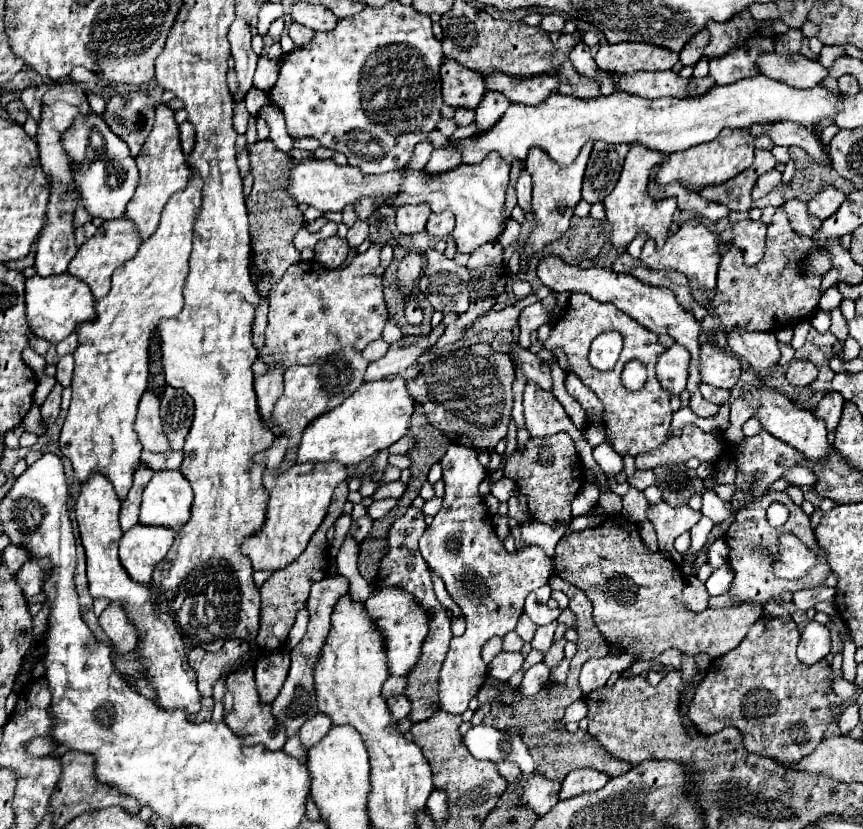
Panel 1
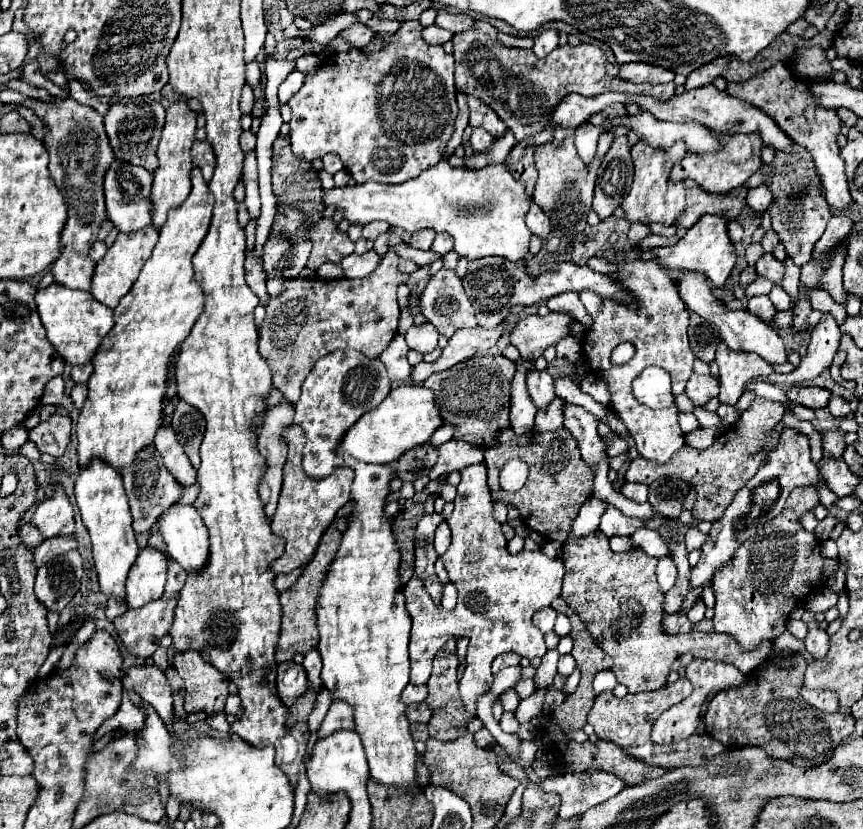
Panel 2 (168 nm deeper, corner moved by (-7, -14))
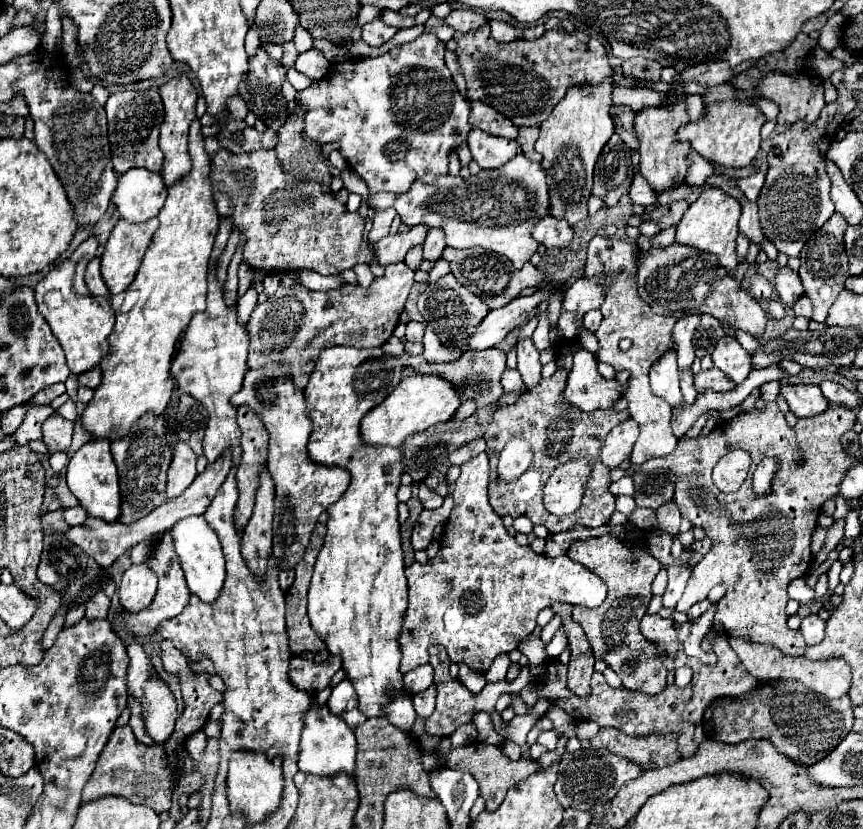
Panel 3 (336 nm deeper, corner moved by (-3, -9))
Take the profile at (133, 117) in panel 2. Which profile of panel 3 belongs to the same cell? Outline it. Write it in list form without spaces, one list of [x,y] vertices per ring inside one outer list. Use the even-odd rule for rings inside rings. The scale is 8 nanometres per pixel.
[[[155,89],[115,91],[109,95],[105,111],[109,121],[109,143],[111,143],[111,157],[115,171],[123,173],[129,171],[131,167],[145,167],[149,171],[159,173],[163,165],[163,153],[157,145],[159,125],[163,121],[163,103],[159,93]]]

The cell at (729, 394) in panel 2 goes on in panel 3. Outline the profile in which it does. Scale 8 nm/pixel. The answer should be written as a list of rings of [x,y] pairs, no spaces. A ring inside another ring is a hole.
[[[725,335],[717,343],[711,357],[713,357],[715,367],[721,369],[729,377],[729,381],[733,381],[735,385],[739,385],[749,375],[749,371],[753,369],[751,353],[747,353],[741,347],[741,343],[731,335]]]

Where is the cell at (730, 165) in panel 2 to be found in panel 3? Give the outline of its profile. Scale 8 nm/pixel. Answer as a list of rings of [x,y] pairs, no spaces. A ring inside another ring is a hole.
[[[729,83],[711,87],[705,93],[705,105],[707,105],[705,117],[697,123],[683,125],[677,133],[677,141],[689,141],[691,147],[711,163],[737,169],[737,167],[751,165],[751,161],[755,159],[761,143],[759,131],[765,123],[765,115],[757,107],[737,101],[733,97],[733,91],[735,89]]]

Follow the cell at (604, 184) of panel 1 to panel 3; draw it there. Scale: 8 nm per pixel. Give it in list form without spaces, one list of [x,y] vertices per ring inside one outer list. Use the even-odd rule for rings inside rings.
[[[613,133],[595,165],[593,195],[603,199],[607,207],[613,207],[629,191],[633,173],[631,149],[625,147],[617,133]]]

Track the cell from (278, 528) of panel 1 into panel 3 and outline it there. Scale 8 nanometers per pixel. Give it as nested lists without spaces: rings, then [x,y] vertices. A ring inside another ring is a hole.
[[[267,365],[265,369],[249,369],[239,393],[231,397],[235,407],[251,405],[269,431],[267,469],[275,481],[275,521],[273,521],[273,555],[281,567],[291,569],[309,545],[309,537],[319,515],[333,505],[349,487],[349,471],[343,467],[317,465],[307,455],[307,439],[311,435],[311,419],[305,415],[303,391],[295,389],[287,379],[287,369]]]

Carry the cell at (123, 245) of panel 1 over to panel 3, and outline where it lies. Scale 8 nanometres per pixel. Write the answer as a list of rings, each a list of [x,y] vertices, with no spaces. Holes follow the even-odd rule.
[[[119,219],[115,229],[111,231],[107,245],[105,245],[105,251],[101,255],[101,275],[103,275],[103,281],[105,281],[111,295],[123,293],[131,285],[131,281],[133,281],[133,277],[141,265],[141,259],[143,259],[149,243],[151,243],[151,237],[157,229],[157,223],[159,223],[157,219],[149,219],[145,223],[135,225],[135,223],[127,223],[127,221]]]

